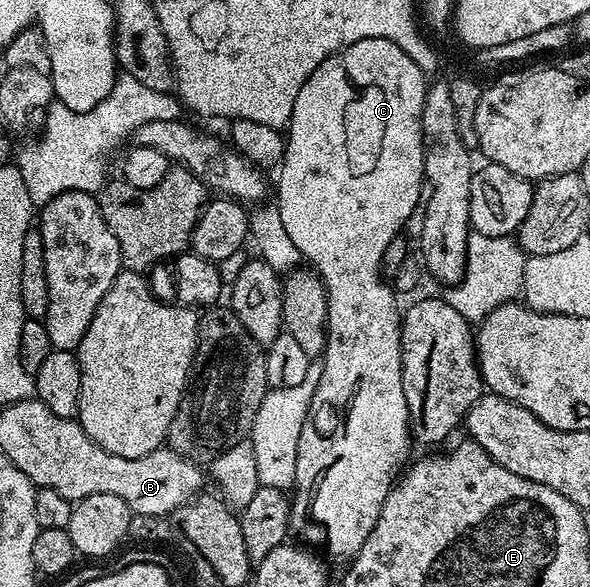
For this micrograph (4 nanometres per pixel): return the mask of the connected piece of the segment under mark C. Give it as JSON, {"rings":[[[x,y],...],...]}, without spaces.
{"rings":[[[362,39],[340,50],[335,57],[325,59],[313,71],[310,79],[302,83],[302,91],[298,91],[298,99],[294,99],[294,111],[286,126],[284,160],[278,166],[280,182],[276,185],[274,204],[282,215],[286,235],[290,235],[290,240],[294,243],[294,247],[298,247],[301,258],[322,278],[324,288],[328,290],[328,346],[324,348],[322,354],[320,378],[316,384],[314,399],[308,408],[306,423],[302,423],[302,435],[298,435],[296,484],[290,497],[290,529],[293,534],[296,532],[301,537],[299,540],[305,546],[324,545],[325,551],[330,556],[337,557],[338,560],[344,561],[343,563],[351,562],[356,552],[362,547],[362,543],[366,543],[370,531],[374,531],[374,523],[378,523],[378,515],[382,511],[382,503],[386,503],[386,495],[396,484],[402,470],[410,461],[410,456],[408,457],[410,422],[406,395],[402,391],[402,355],[400,354],[402,309],[401,306],[396,306],[397,294],[393,286],[382,276],[380,264],[386,247],[392,239],[401,236],[402,230],[417,212],[422,201],[422,190],[426,182],[424,179],[424,140],[420,130],[420,120],[422,119],[425,88],[426,74],[420,70],[418,63],[414,63],[414,59],[410,59],[410,55],[406,55],[406,51],[402,51],[402,47],[398,47],[398,43],[390,43],[390,39]]]}

